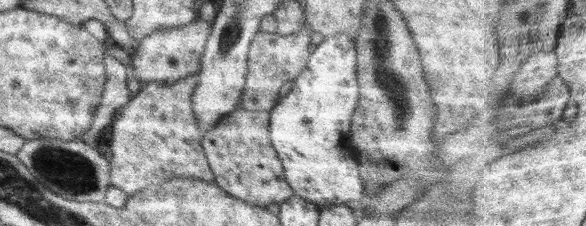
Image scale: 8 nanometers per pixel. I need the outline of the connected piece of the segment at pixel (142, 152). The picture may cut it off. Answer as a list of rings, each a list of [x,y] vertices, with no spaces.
[[[198,75],[177,79],[171,85],[148,82],[129,99],[116,113],[112,122],[109,149],[113,154],[110,161],[110,184],[120,188],[127,196],[133,196],[147,185],[157,185],[177,178],[198,178],[215,183],[214,174],[201,146],[204,131],[197,124],[192,109],[192,92],[198,86]]]

